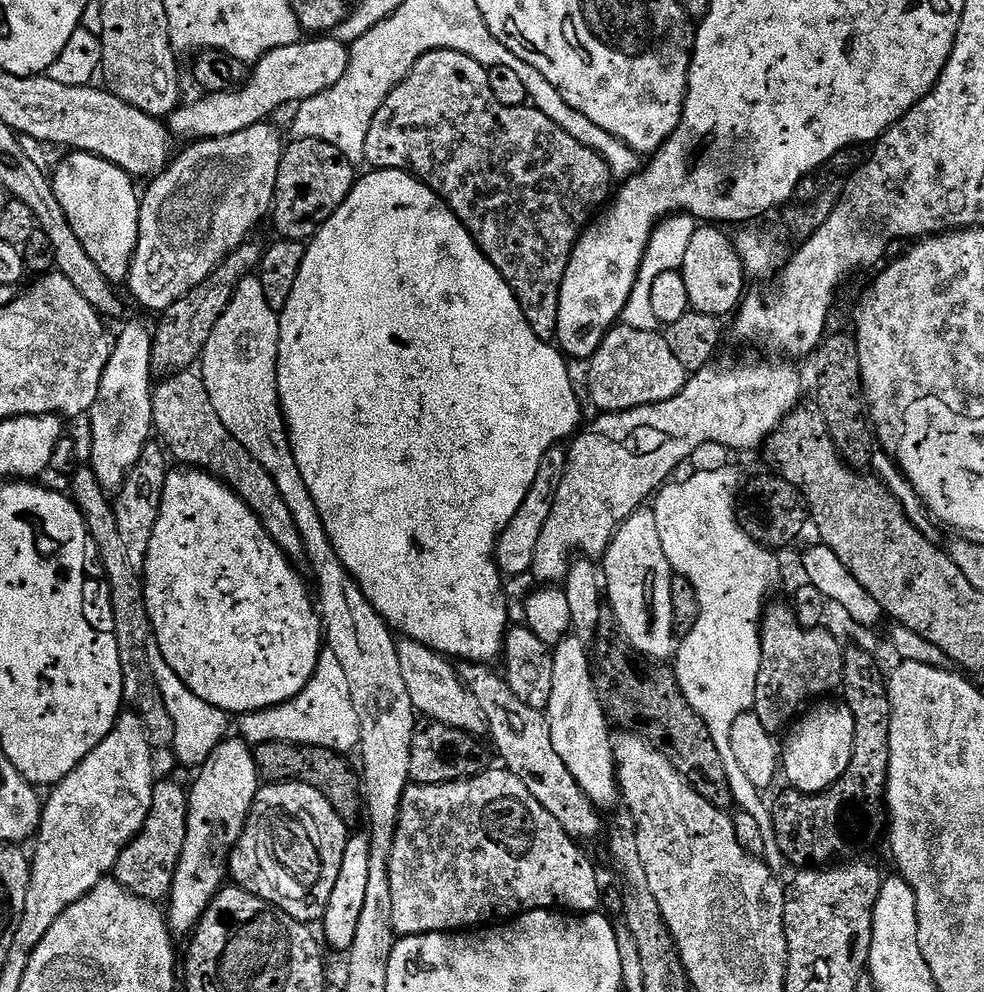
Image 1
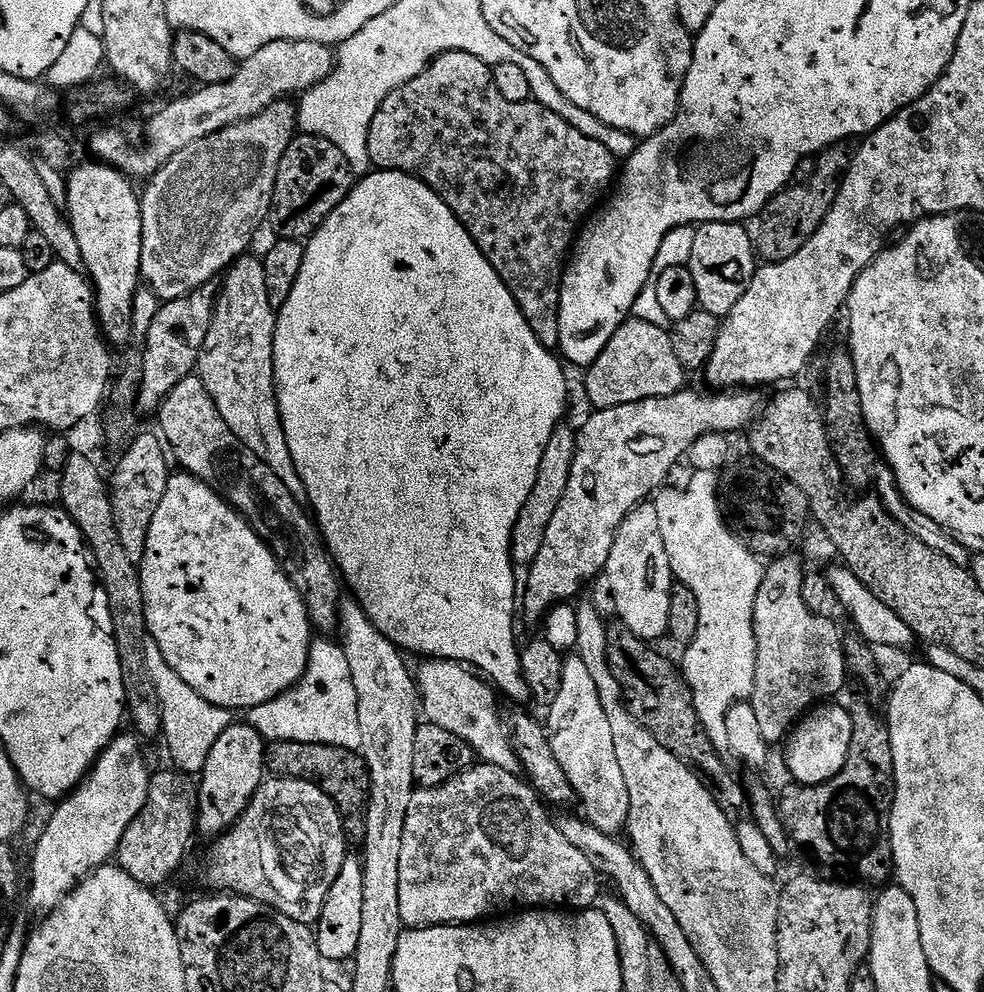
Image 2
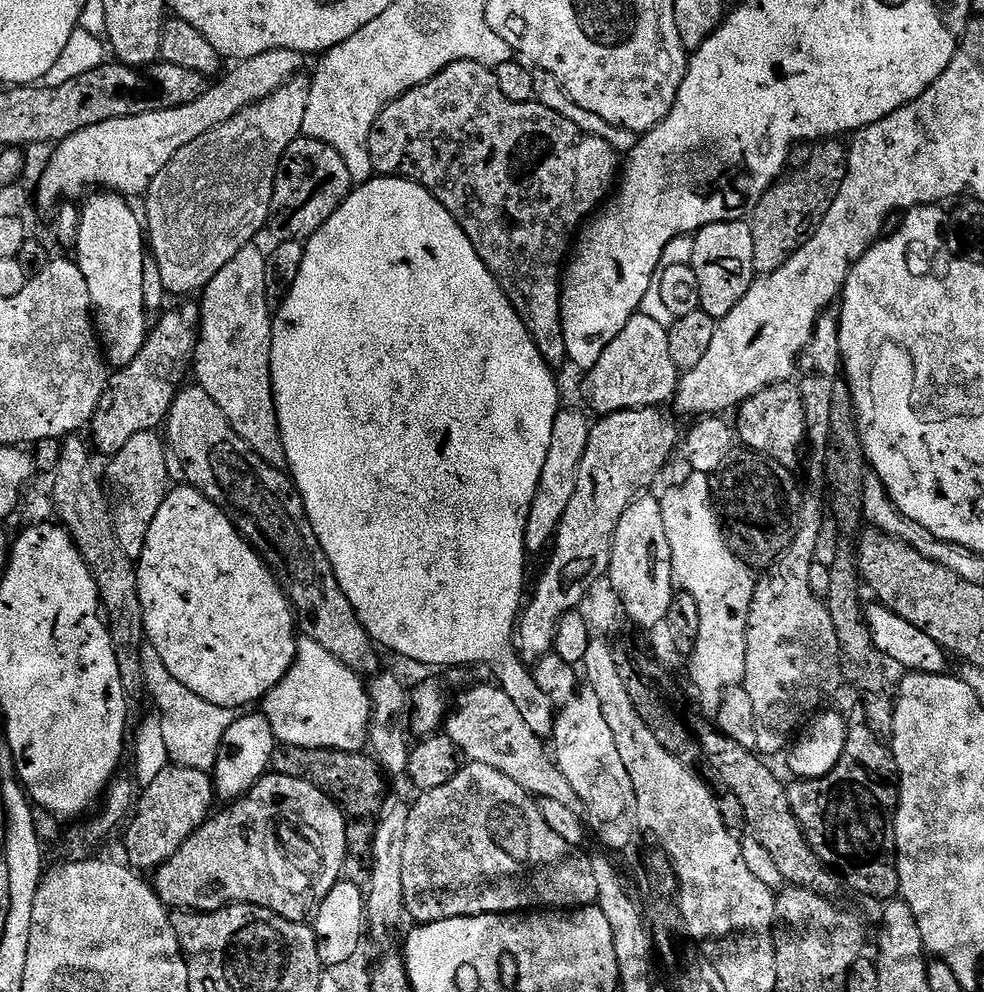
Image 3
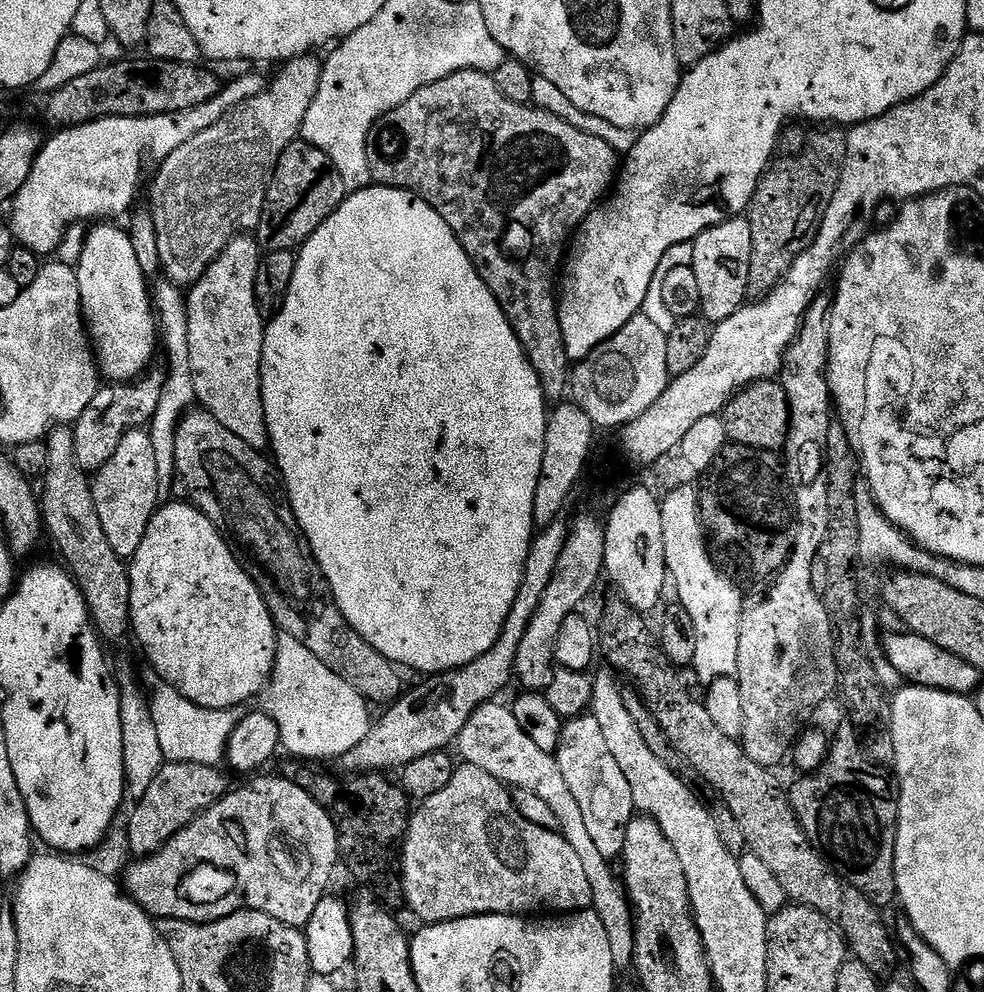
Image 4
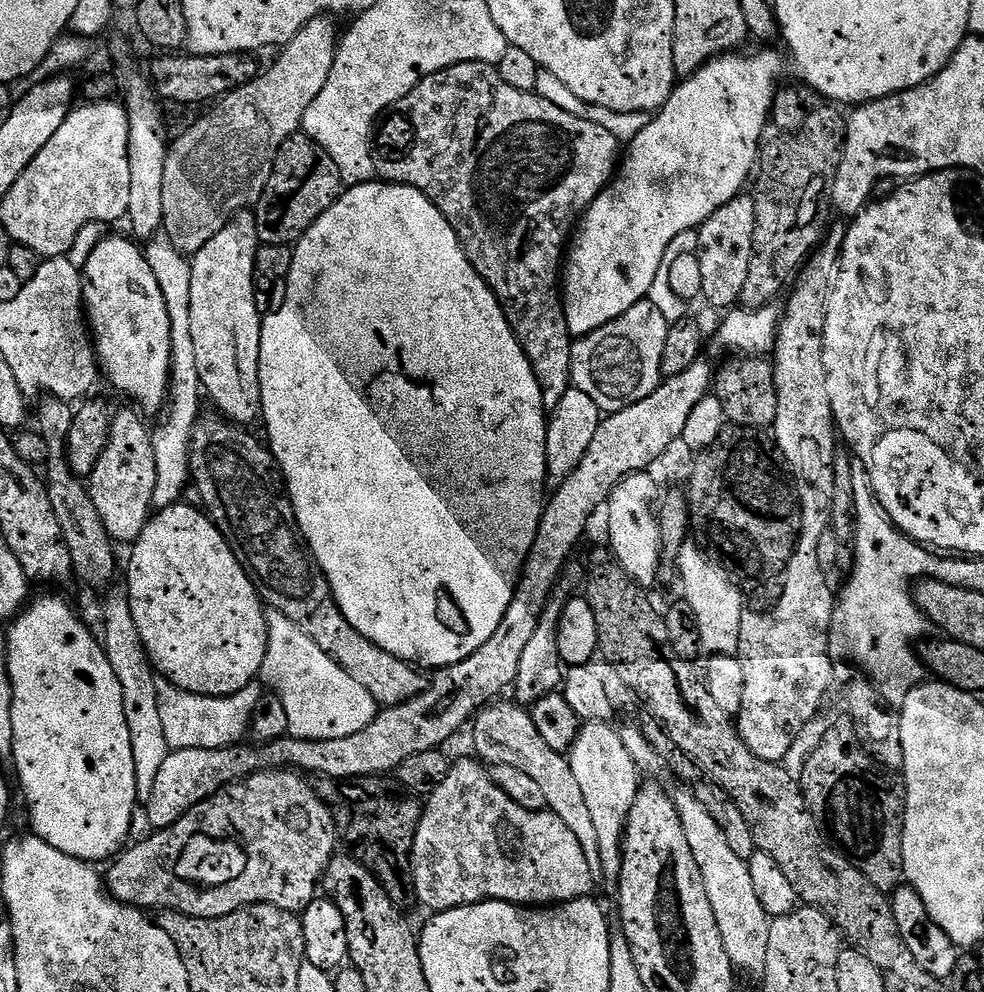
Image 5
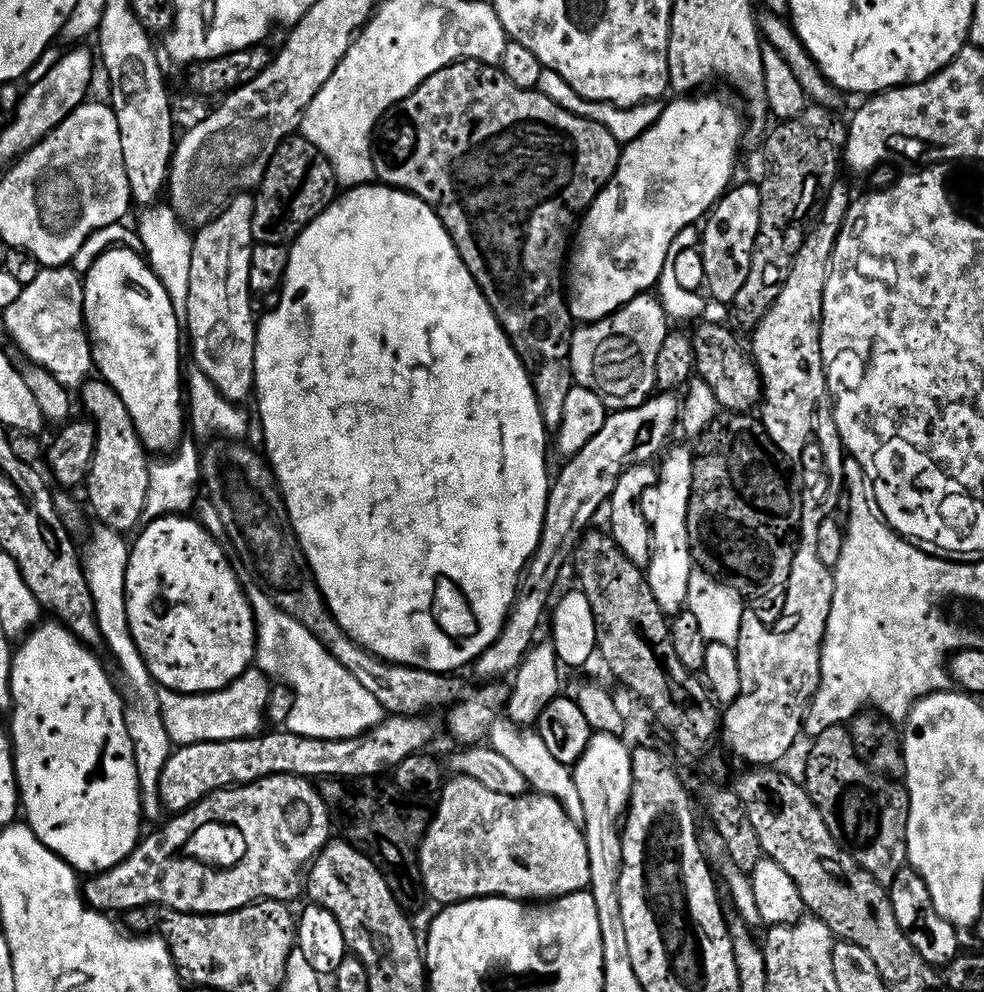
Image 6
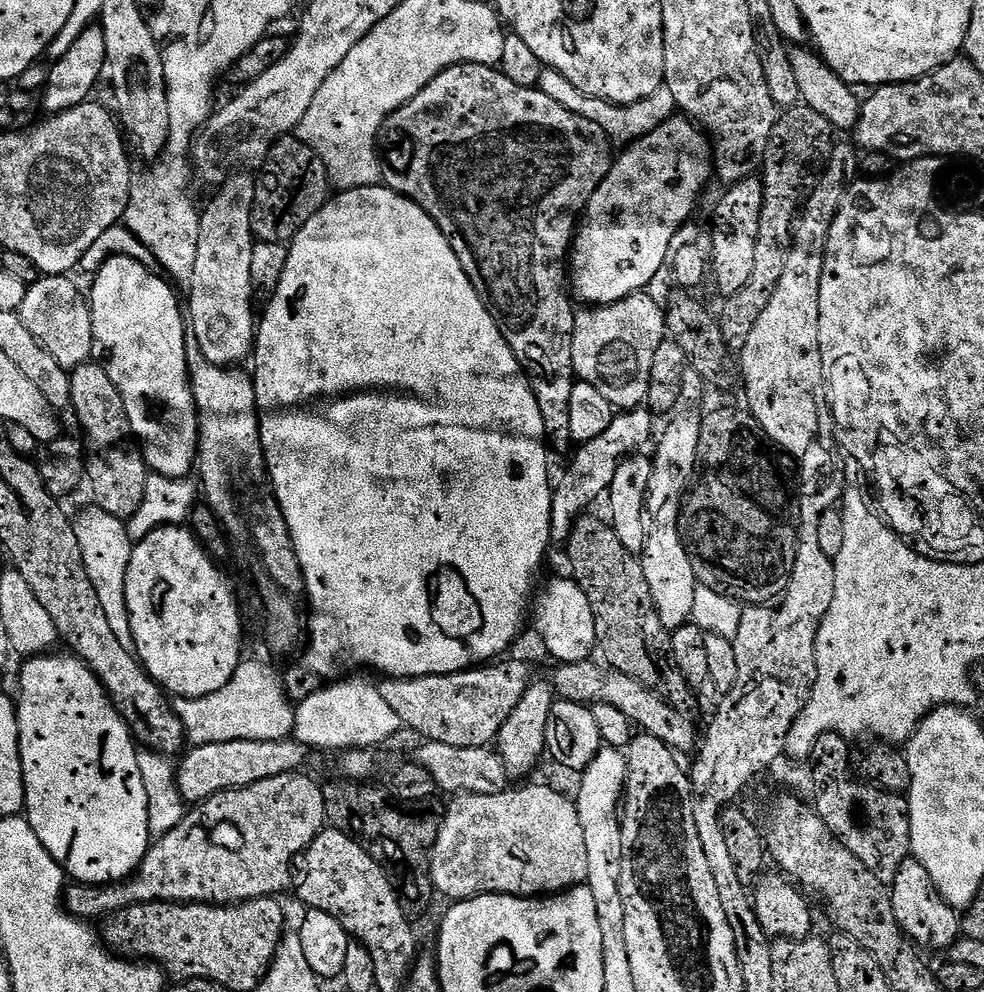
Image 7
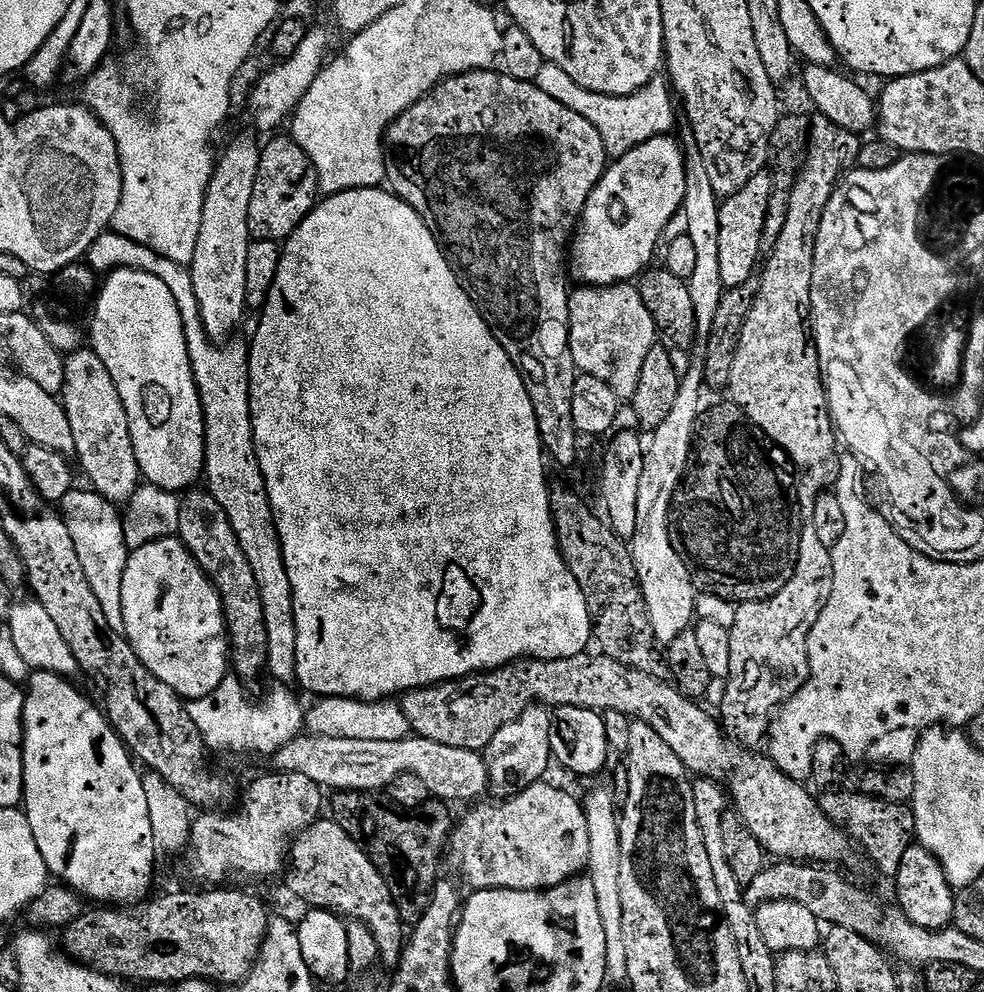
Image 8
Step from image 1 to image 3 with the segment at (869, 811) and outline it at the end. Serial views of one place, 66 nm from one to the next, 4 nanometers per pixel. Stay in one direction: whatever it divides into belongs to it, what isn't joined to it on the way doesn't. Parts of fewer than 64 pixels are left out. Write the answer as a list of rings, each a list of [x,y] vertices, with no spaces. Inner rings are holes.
[[[859,722],[849,723],[848,741],[846,742],[846,750],[842,750],[842,758],[838,758],[838,766],[834,766],[834,770],[830,770],[830,774],[826,774],[822,778],[814,778],[813,780],[796,780],[787,785],[788,804],[792,807],[794,818],[800,824],[800,829],[804,832],[804,838],[810,847],[814,850],[814,854],[828,865],[833,872],[842,877],[843,883],[848,884],[860,896],[869,896],[872,900],[880,900],[879,902],[887,902],[897,899],[900,896],[900,879],[898,878],[898,866],[896,865],[896,807],[900,805],[900,790],[898,787],[896,771],[896,759],[892,757],[891,751],[882,745],[881,737],[877,736],[867,723]]]

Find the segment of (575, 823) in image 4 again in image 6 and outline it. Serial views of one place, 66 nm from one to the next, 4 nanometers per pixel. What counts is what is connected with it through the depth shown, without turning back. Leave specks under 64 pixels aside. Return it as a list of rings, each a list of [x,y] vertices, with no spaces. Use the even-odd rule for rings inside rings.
[[[500,718],[488,731],[486,740],[491,748],[502,754],[528,780],[533,793],[554,798],[574,823],[583,825],[582,797],[578,795],[573,769],[567,764],[558,762],[558,758],[550,754],[550,749],[546,742],[542,742],[539,731],[525,730],[507,718]]]

